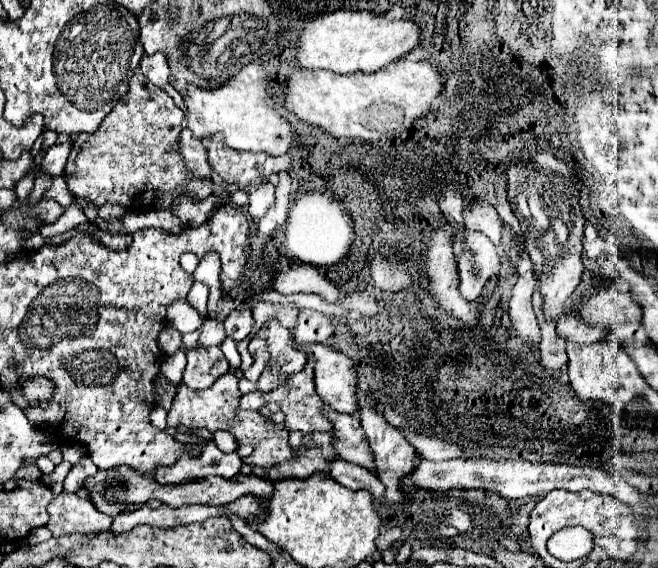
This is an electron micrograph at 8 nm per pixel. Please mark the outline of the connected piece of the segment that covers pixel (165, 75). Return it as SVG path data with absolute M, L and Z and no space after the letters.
M157 52L157 54L153 54L153 56L143 54L141 64L139 64L139 70L141 70L141 74L143 74L149 82L153 82L153 84L159 86L161 90L165 90L165 92L175 100L175 104L177 104L181 110L185 110L181 94L179 94L179 92L171 86L171 82L169 82L171 70L169 70L167 58L165 58L161 52Z

